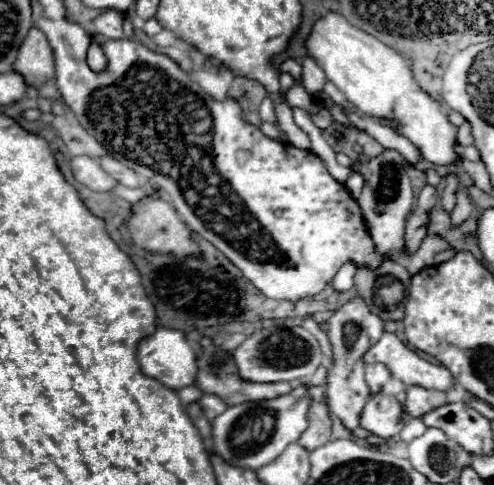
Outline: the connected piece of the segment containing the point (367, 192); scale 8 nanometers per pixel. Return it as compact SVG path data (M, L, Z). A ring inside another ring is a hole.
M386 149L382 155L370 159L370 163L362 169L362 175L366 183L362 195L358 197L358 203L364 213L364 221L368 225L372 241L376 245L376 253L388 259L396 259L396 255L406 255L404 227L406 227L406 217L412 209L414 193L406 173L404 157L398 151Z

